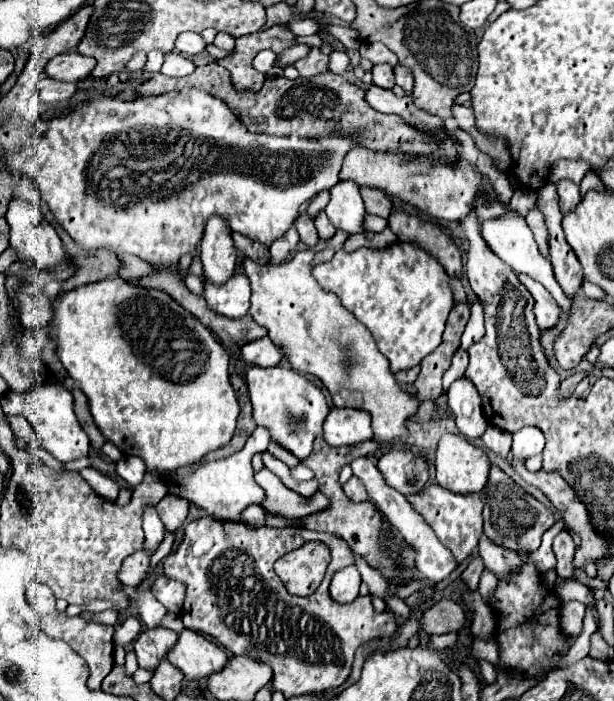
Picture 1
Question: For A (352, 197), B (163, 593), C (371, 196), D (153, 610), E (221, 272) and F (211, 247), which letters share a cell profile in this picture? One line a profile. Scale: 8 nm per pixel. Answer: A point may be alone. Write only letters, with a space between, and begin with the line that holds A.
A
B
C
D
E F

